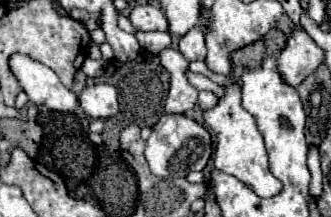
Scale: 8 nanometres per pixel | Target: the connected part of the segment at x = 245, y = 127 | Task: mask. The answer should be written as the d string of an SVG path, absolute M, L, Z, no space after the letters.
M232 84L226 86L226 96L218 100L218 104L212 110L204 112L204 122L214 130L216 134L216 152L214 152L214 166L220 172L226 172L230 176L236 176L240 182L244 182L250 190L254 190L258 196L268 198L282 192L282 182L268 170L268 156L264 148L262 134L256 126L254 116L250 116L242 108L240 100L240 86Z

